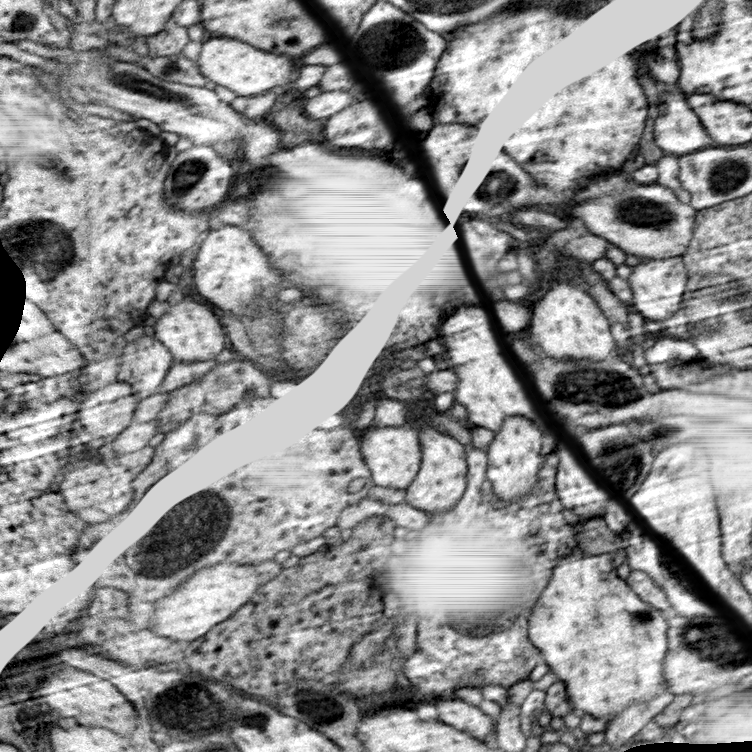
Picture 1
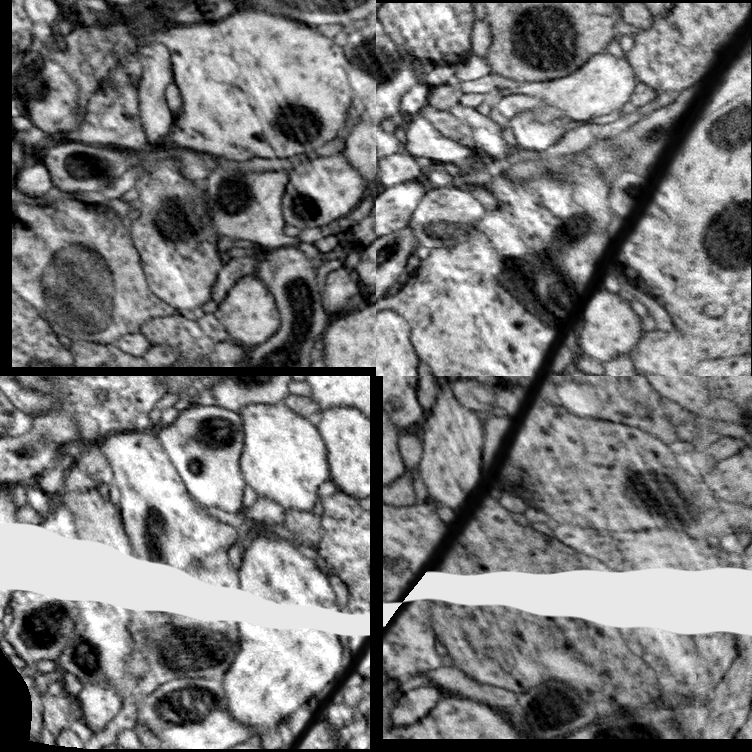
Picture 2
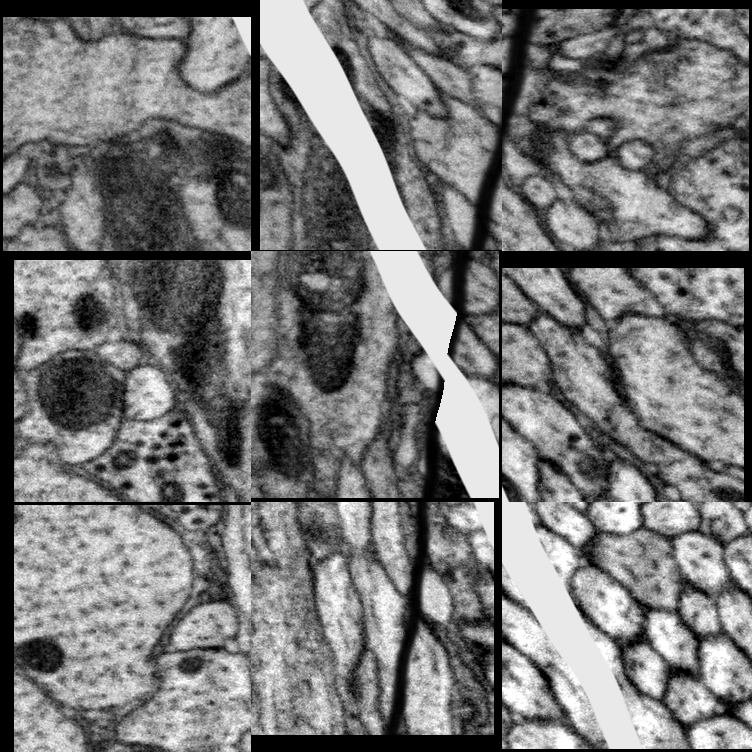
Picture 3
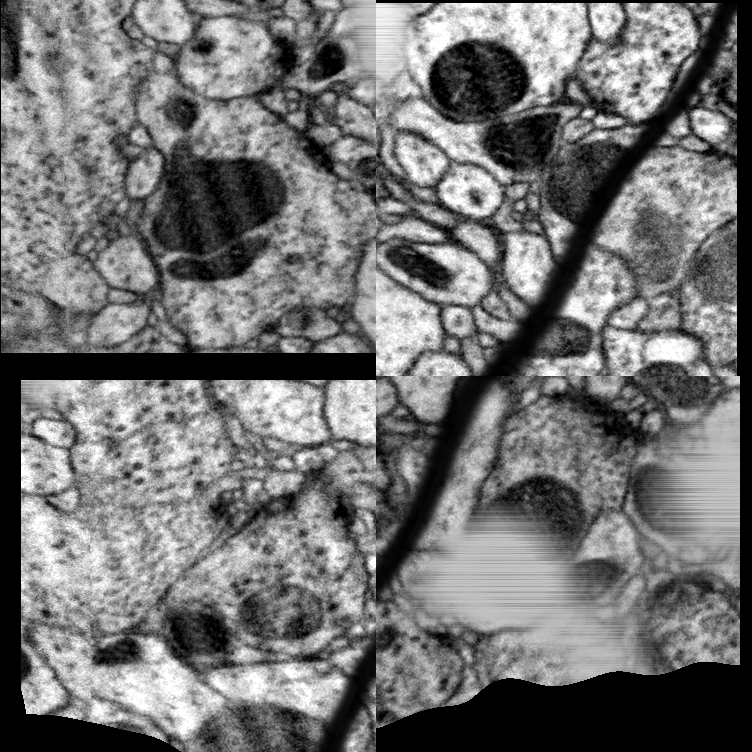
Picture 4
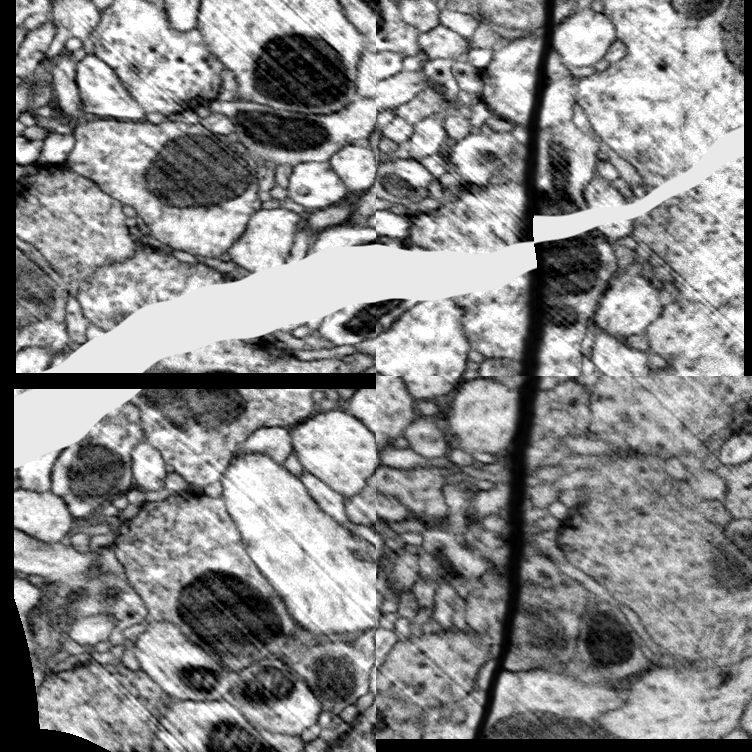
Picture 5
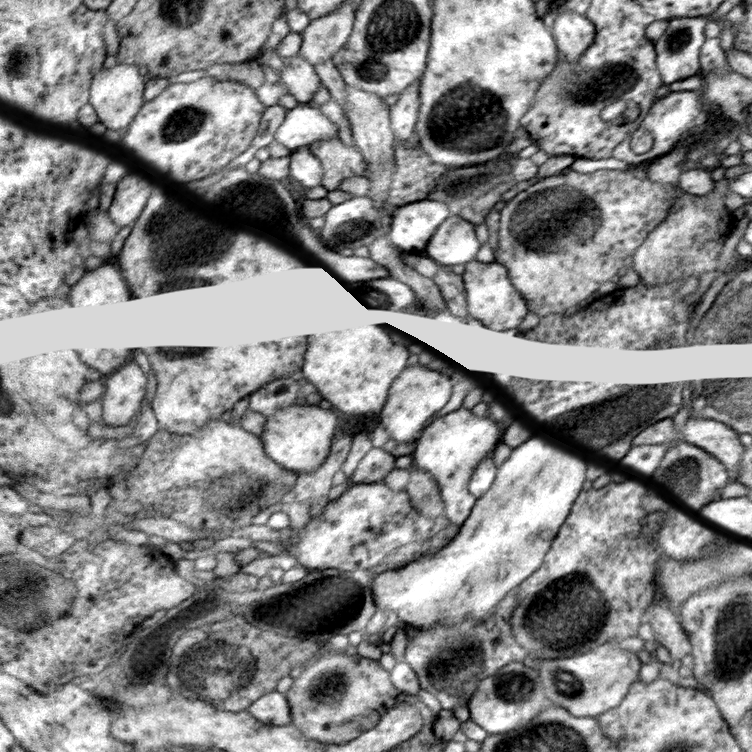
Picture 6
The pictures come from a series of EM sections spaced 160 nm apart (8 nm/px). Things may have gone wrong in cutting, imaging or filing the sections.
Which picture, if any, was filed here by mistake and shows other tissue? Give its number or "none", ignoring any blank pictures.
3

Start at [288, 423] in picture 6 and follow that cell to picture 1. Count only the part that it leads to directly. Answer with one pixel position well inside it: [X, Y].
[443, 482]

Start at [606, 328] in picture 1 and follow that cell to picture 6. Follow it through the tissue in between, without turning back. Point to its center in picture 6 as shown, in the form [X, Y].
[492, 297]

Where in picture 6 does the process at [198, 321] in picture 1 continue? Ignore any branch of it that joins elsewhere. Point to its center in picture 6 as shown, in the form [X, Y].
[102, 296]

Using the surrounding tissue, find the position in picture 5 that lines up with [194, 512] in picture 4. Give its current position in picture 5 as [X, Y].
[593, 535]

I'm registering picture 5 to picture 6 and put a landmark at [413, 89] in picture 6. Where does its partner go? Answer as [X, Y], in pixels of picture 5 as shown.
[351, 35]

